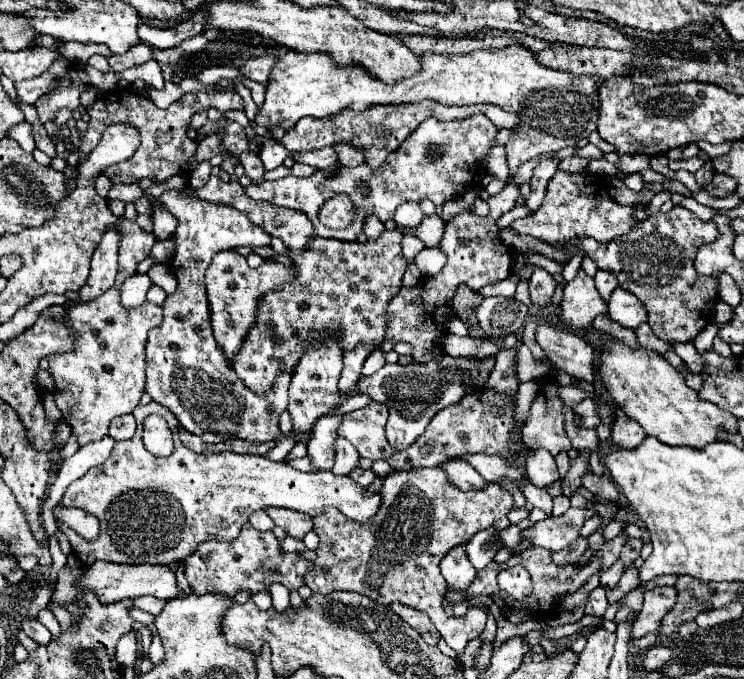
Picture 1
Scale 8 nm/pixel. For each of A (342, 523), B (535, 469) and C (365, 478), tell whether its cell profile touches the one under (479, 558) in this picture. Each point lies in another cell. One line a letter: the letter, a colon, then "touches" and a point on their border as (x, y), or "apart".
A: touches (479, 531)
B: apart
C: apart

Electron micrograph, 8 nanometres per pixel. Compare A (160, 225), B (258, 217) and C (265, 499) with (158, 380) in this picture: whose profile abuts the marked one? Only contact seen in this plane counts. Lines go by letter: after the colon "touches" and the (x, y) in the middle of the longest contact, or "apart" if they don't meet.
A: touches (171, 215)
B: touches (231, 207)
C: touches (169, 411)

